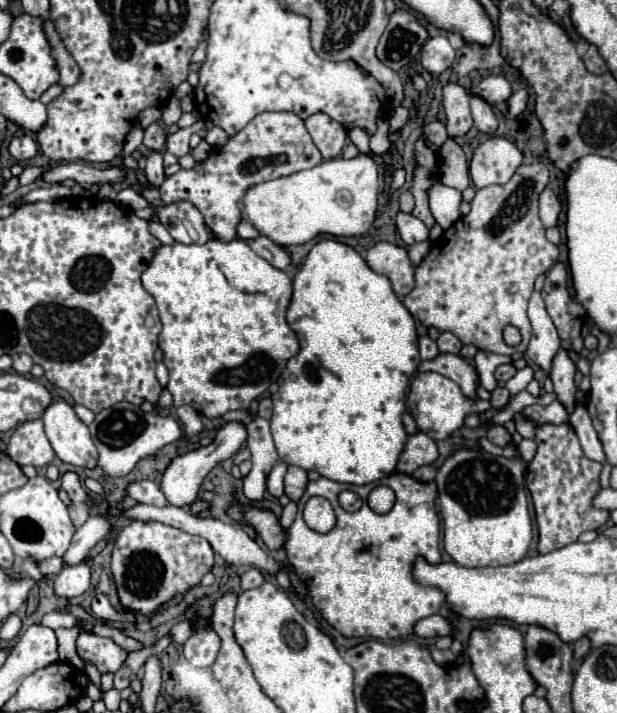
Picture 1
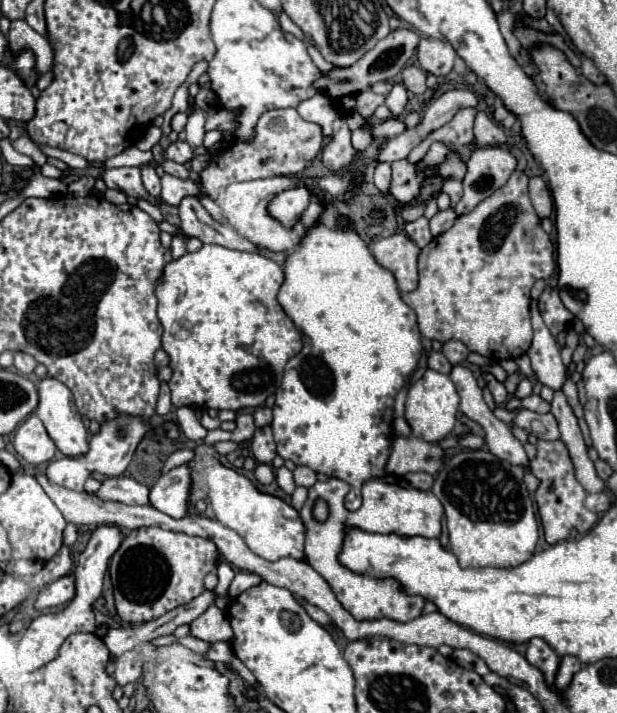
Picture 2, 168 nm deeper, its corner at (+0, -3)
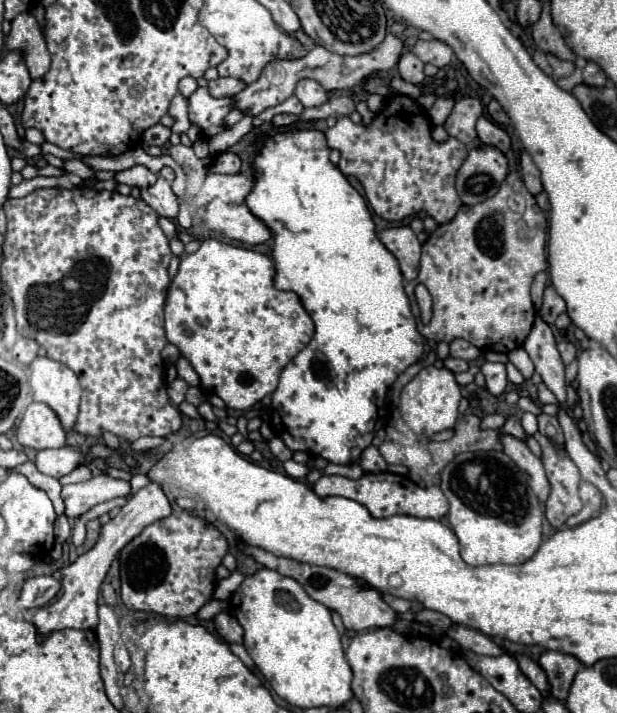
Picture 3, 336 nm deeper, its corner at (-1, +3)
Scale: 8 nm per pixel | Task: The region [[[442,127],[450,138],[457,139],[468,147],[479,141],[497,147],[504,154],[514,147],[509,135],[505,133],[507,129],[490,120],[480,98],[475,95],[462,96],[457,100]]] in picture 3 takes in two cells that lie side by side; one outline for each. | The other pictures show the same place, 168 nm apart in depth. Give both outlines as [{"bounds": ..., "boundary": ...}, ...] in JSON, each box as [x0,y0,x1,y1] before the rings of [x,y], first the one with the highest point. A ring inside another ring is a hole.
[{"bounds":[442,96,485,147],"boundary":[[[462,96],[453,106],[451,114],[442,127],[450,138],[471,147],[478,141],[476,121],[482,115],[485,115],[485,108],[478,96]]]},{"bounds":[476,114,514,154],"boundary":[[[487,114],[479,116],[476,121],[476,132],[478,141],[482,144],[493,145],[501,152],[507,154],[514,145],[511,144],[507,129],[490,120]]]}]

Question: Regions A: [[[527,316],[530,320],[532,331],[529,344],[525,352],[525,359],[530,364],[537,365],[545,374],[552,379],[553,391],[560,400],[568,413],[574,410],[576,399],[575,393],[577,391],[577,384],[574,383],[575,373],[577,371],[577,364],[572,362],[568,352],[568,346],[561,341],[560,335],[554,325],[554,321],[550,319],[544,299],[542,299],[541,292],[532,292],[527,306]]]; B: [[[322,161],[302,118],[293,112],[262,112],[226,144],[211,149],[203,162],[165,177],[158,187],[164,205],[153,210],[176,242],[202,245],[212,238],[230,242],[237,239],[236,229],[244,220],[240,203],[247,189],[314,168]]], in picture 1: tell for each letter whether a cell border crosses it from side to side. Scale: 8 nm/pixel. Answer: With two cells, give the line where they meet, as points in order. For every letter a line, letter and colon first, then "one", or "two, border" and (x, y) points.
A: two, border (564, 345), (554, 354), (547, 375)
B: two, border (164, 204), (183, 199), (188, 200), (201, 214), (212, 237)

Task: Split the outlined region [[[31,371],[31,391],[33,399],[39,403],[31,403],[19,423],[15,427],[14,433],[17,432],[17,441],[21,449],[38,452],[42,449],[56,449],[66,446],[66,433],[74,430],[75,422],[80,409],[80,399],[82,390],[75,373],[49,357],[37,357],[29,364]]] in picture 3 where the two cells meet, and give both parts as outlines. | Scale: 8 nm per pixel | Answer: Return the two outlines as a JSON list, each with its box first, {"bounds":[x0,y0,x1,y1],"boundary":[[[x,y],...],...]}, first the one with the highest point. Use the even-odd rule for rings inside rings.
[{"bounds":[29,357,82,431],"boundary":[[[37,357],[29,364],[33,399],[53,409],[64,431],[74,430],[82,390],[75,373],[49,357]]]},{"bounds":[15,403,66,452],"boundary":[[[31,403],[19,423],[15,427],[17,441],[21,449],[38,452],[42,449],[56,449],[66,446],[66,431],[61,427],[60,421],[53,409],[43,403]]]}]

